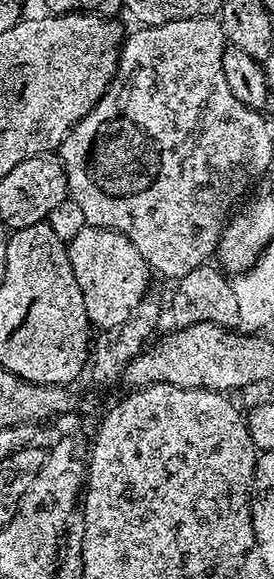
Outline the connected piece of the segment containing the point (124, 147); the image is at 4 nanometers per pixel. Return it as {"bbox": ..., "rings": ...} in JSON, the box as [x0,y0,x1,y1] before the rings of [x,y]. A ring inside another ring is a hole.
{"bbox":[56,17,258,281],"rings":[[[214,17],[168,21],[155,27],[138,27],[131,35],[129,32],[120,44],[118,65],[106,92],[83,119],[62,136],[62,142],[56,151],[66,175],[69,198],[80,209],[87,224],[91,227],[103,227],[108,231],[118,231],[128,237],[128,241],[136,245],[140,257],[144,257],[147,268],[151,272],[159,271],[160,274],[167,275],[167,280],[170,281],[184,277],[184,273],[192,273],[192,269],[203,266],[209,260],[206,258],[215,254],[218,236],[221,235],[228,216],[235,210],[234,202],[249,189],[250,182],[258,171],[258,143],[254,140],[254,131],[250,128],[249,121],[246,120],[248,109],[236,101],[236,97],[232,97],[222,76],[223,50],[222,29]]]}

